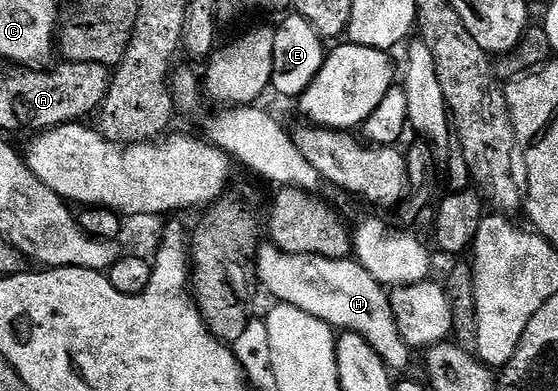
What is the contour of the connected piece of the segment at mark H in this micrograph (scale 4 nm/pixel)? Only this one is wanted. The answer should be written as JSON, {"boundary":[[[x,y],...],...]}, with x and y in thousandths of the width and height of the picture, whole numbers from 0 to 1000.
{"boundary":[[[480,616],[461,639],[455,680],[464,731],[475,734],[496,777],[518,775],[541,790],[604,849],[633,847],[645,857],[685,913],[697,951],[729,944],[742,898],[713,852],[697,747],[636,660],[522,652]]]}

